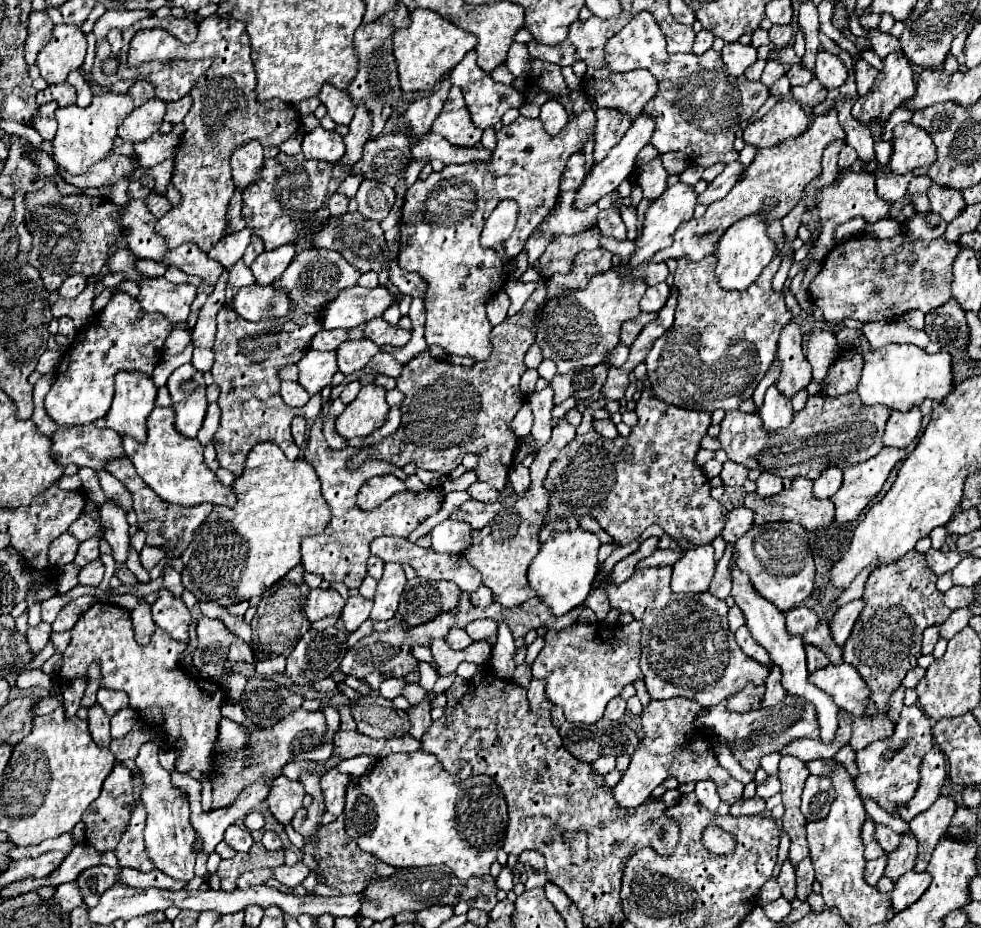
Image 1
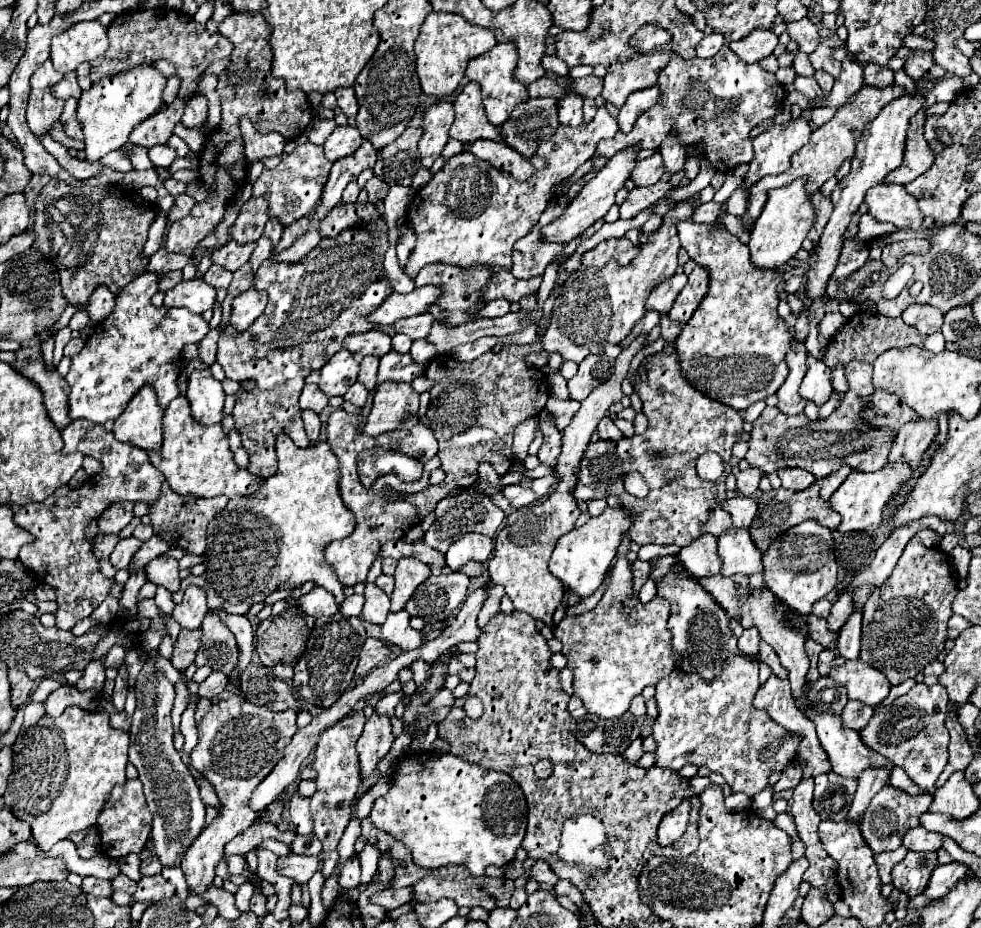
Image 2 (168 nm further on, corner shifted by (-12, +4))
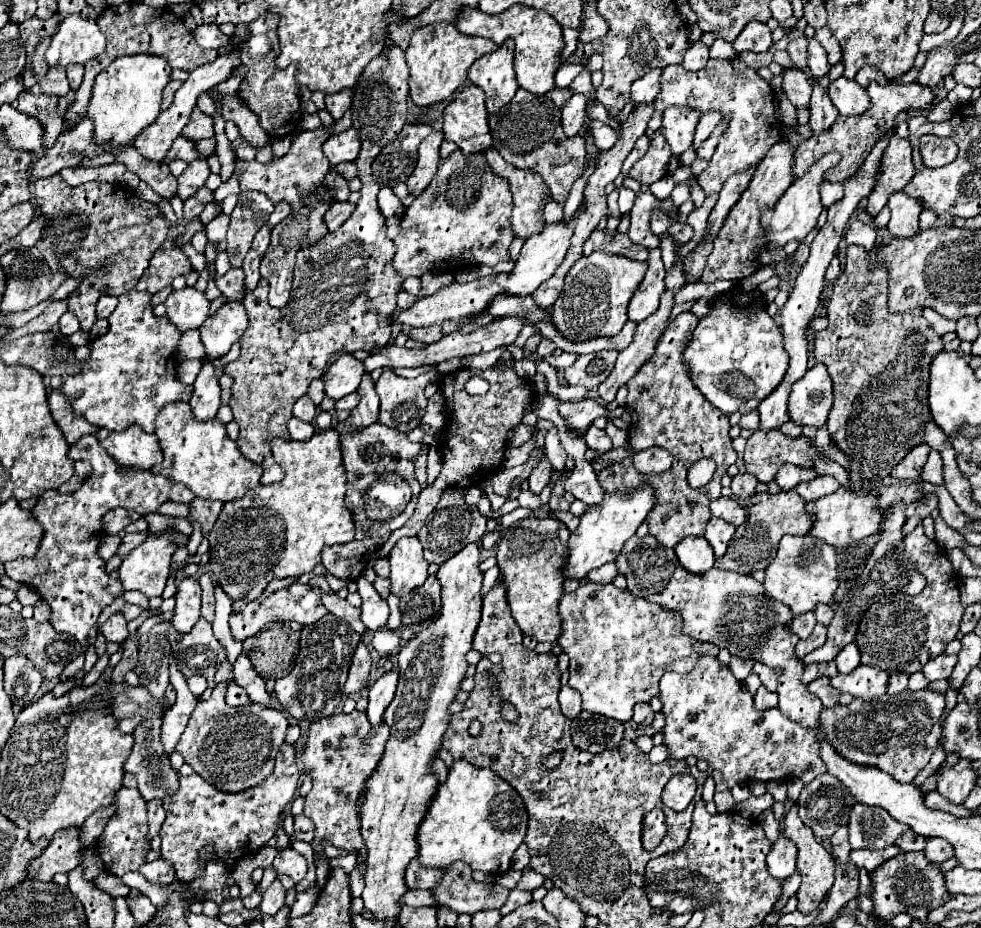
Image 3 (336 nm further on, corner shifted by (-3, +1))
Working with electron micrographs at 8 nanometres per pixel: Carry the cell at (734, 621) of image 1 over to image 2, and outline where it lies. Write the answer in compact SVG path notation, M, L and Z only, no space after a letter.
M752 626L752 628L746 628L746 630L742 632L742 636L738 638L738 648L740 648L742 654L754 656L754 654L758 654L758 642L760 642L758 630Z

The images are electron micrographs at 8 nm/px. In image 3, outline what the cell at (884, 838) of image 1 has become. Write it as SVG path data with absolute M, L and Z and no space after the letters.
M927 839L929 845L925 845L925 857L933 863L941 863L953 857L953 847L945 843L943 839Z

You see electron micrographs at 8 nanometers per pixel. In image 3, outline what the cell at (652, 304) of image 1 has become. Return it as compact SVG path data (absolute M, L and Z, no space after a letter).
M649 249L649 253L649 269L629 301L629 321L633 323L641 323L649 315L653 315L659 307L659 297L665 291L665 267L659 257L661 251Z

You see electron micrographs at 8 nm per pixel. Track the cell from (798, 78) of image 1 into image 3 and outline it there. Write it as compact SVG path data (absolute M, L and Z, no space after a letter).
M801 35L801 37L793 39L789 43L789 47L787 47L787 51L789 51L789 55L791 55L791 59L793 59L793 63L795 63L797 69L803 69L807 65L807 55L809 55L807 53L807 45L809 45L807 37Z

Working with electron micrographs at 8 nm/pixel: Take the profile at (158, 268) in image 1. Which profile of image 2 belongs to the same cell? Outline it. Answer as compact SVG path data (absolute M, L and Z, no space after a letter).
M180 270L168 272L168 274L164 274L164 276L158 280L158 290L160 290L160 292L166 292L166 290L170 290L172 286L176 286L180 280L182 280L182 272L180 272Z

